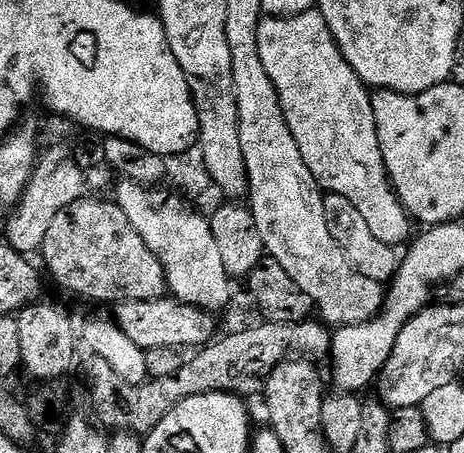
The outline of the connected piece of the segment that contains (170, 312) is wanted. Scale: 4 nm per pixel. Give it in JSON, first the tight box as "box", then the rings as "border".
{"box":[115,298,214,350],"border":[[[172,298],[160,300],[124,300],[116,305],[115,321],[122,328],[123,333],[137,345],[137,347],[156,350],[159,346],[167,346],[178,350],[197,350],[214,339],[214,317],[204,308],[196,308],[190,304],[183,304]]]}

